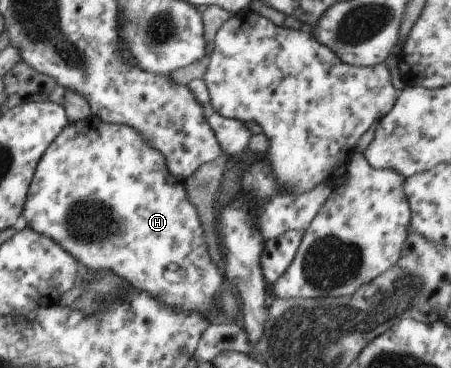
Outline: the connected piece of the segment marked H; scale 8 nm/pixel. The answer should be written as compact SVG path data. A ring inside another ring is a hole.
M89 115L85 119L68 123L46 147L42 156L36 163L32 180L30 181L26 198L22 207L22 220L29 229L45 236L60 245L67 253L70 253L80 266L83 274L112 273L129 282L132 289L147 292L148 295L162 301L169 307L188 314L190 311L198 311L202 317L206 317L212 308L212 294L220 286L222 278L217 266L209 259L201 222L198 220L196 209L187 199L183 183L175 179L166 169L164 157L150 145L133 128L102 122L100 118Z

